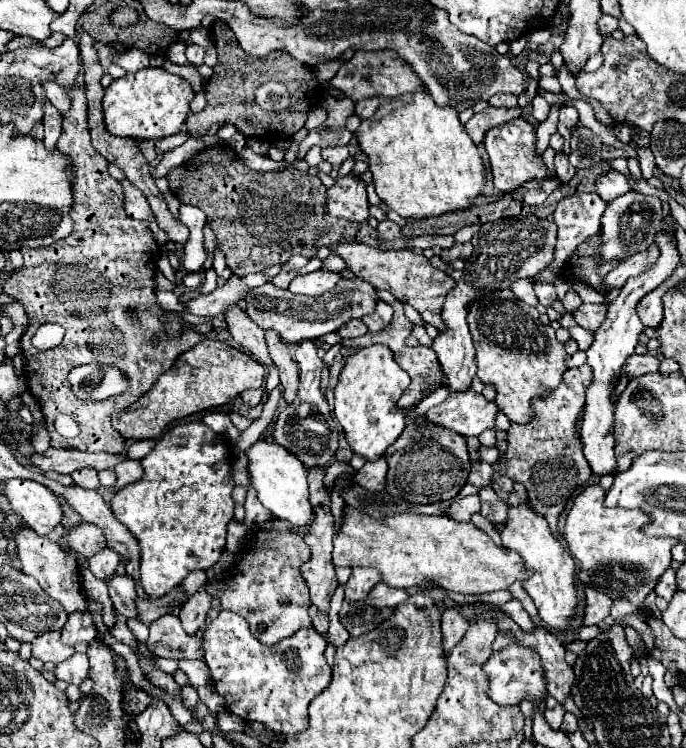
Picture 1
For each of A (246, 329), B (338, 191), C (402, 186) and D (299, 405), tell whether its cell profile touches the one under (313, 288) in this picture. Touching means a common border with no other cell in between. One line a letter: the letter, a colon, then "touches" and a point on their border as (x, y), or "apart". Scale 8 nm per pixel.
A: apart
B: apart
C: apart
D: apart

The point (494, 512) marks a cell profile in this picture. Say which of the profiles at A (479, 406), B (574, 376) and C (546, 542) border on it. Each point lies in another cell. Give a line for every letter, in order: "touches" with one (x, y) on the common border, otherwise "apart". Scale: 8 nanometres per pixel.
A: apart
B: touches (497, 495)
C: touches (507, 515)

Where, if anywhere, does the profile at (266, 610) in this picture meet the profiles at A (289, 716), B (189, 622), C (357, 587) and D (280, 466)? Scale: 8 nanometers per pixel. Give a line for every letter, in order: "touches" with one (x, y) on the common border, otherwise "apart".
A: touches (256, 637)
B: touches (207, 592)
C: apart
D: touches (283, 519)

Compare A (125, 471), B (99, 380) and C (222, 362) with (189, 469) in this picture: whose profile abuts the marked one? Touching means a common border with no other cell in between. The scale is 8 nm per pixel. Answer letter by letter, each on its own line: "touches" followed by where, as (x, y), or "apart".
A: touches (134, 481)
B: apart
C: touches (162, 433)

